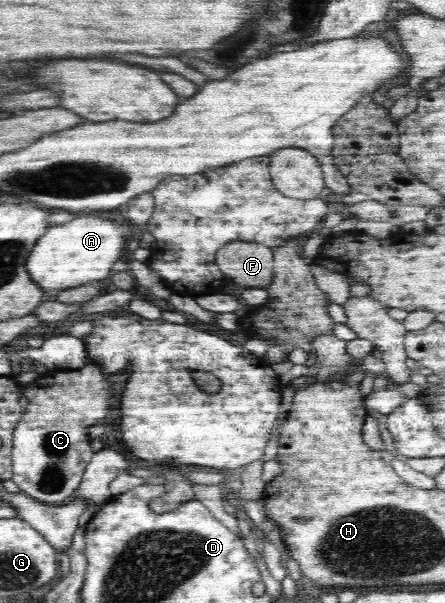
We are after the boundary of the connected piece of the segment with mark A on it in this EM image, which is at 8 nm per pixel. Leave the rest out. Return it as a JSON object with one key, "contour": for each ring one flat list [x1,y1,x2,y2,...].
{"contour":[[88,215,76,217,66,225,52,225,40,237,40,241,36,241,36,247,26,261,28,275,42,291,65,290,88,281,100,281,110,275,110,267,120,259,126,241,126,237,118,233,112,221]]}

